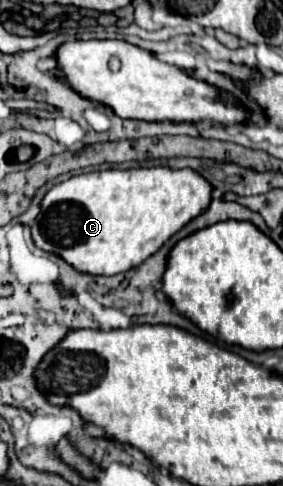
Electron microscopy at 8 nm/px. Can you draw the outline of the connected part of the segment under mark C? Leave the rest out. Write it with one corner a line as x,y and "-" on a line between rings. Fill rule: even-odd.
155,166
155,168
135,168
135,170
105,170
105,172
89,172
89,174
79,174
79,176
71,176
69,180
63,180
59,184
55,184
45,196
43,200
39,202
39,216
37,216
37,222
39,222
39,228
45,232
41,234
45,238
45,242
37,242
37,246
45,252
51,252
59,258
63,258
69,266
73,266
77,272
83,272
83,274
93,274
93,276
113,276
113,274
121,274
121,272
127,272
131,268
137,268
141,262
145,262
151,254
155,254
175,232
179,232
189,220
193,220
195,216
199,216
203,210
207,210
211,202
211,184
201,178
197,172
185,168
185,170
171,170
171,168
165,168
165,166

